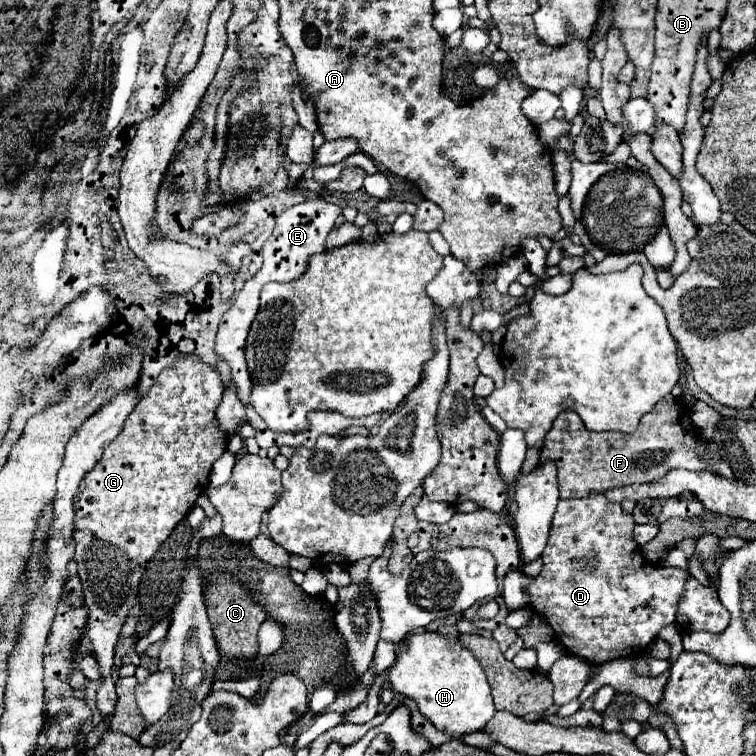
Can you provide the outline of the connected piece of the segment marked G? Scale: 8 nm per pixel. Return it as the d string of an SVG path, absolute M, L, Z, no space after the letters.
M197 356L177 358L173 364L161 370L149 394L141 398L135 410L127 416L123 430L115 440L103 448L103 456L89 470L75 496L75 562L83 584L85 606L89 610L91 628L87 632L93 646L93 656L99 662L101 686L97 690L97 710L103 720L115 712L115 682L111 680L113 668L113 648L119 638L119 630L125 624L125 616L137 600L139 580L143 574L143 564L151 560L161 542L171 534L171 530L187 516L195 500L203 494L203 484L209 482L213 462L225 452L229 436L219 430L215 410L221 402L223 384L215 366L201 362Z

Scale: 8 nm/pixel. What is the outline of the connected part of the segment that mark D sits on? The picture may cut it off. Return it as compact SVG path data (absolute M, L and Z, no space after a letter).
M605 494L561 500L551 522L549 542L541 554L543 568L533 578L531 586L527 586L531 608L547 620L565 650L585 658L593 666L645 652L661 628L675 622L677 616L677 604L683 594L687 574L681 568L657 568L645 560L639 562L637 554L641 552L633 540L633 526L633 516L623 512L621 504L607 502Z

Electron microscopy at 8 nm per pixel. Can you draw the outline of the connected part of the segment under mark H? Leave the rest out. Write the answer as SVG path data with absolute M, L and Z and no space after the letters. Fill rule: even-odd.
M425 632L399 640L387 680L395 692L415 700L421 714L449 736L477 732L495 714L485 672L479 660L461 644L459 636L447 638L437 632Z

